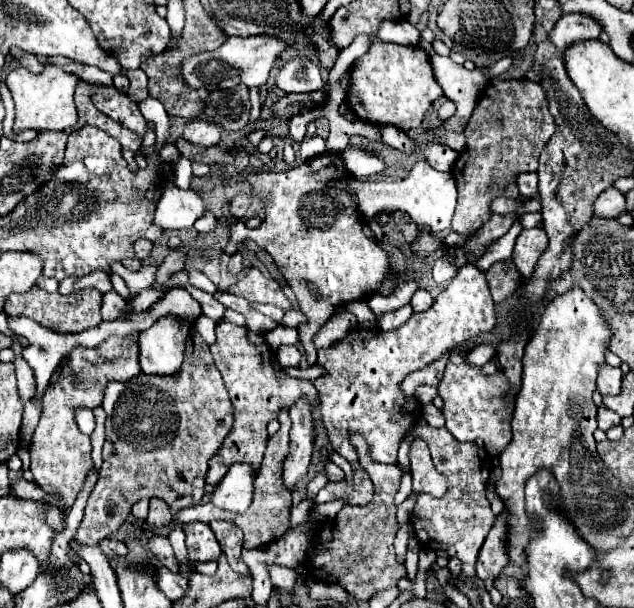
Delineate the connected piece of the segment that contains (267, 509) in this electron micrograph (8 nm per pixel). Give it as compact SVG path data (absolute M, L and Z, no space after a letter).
M282 412L278 414L278 420L280 420L280 430L270 436L268 440L268 446L266 446L266 454L264 454L264 460L260 464L260 474L258 478L254 480L254 500L250 504L250 508L242 514L238 512L226 512L226 510L218 510L216 506L210 506L210 504L198 504L198 506L192 506L192 508L186 508L186 510L180 510L178 516L172 520L170 526L163 528L151 528L146 522L143 524L145 531L152 531L156 535L168 536L176 524L188 524L188 522L194 522L194 520L202 520L202 522L212 522L212 520L228 520L228 522L234 522L236 526L242 528L244 532L244 548L258 548L258 546L264 546L264 544L270 544L272 540L280 538L288 526L290 526L290 512L292 512L292 500L290 500L290 490L286 488L284 480L282 480L282 464L284 460L288 458L288 452L290 452L290 438L288 438L288 432L290 432L290 426L292 426L292 420L288 416L288 412Z

